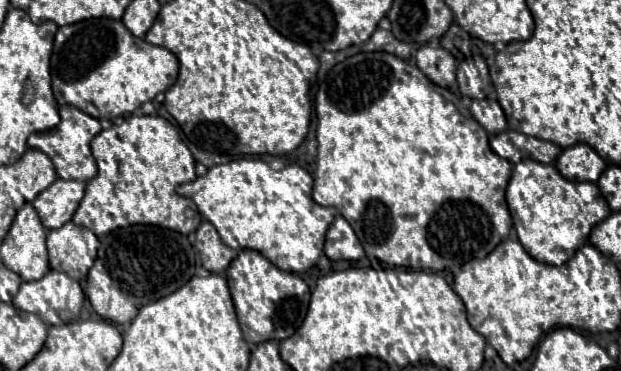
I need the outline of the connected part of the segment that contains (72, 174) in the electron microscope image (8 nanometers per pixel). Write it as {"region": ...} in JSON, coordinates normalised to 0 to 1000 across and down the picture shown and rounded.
{"region":[[[100,283],[97,315],[100,315],[100,326],[93,342],[71,353],[71,358],[52,358],[45,369],[45,391],[55,402],[64,402],[68,412],[74,412],[84,429],[93,477],[122,482],[122,488],[145,488],[158,466],[155,434],[145,412],[145,380],[164,353],[164,342],[161,342],[158,321],[132,305],[129,294],[122,294],[116,283]]]}

